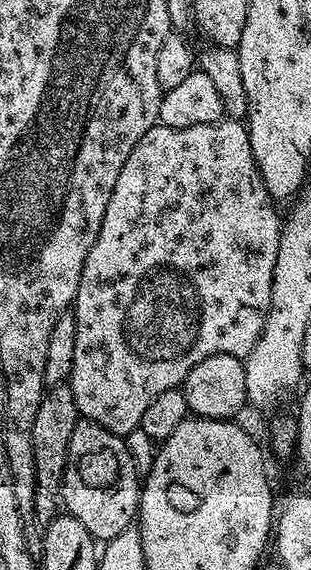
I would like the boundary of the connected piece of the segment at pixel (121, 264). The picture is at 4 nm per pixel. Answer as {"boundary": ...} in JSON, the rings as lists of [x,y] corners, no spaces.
{"boundary":[[[223,117],[217,123],[192,125],[184,129],[155,125],[148,129],[148,133],[144,133],[144,137],[140,137],[132,153],[128,153],[128,161],[124,161],[120,177],[116,177],[116,189],[112,189],[100,233],[84,261],[80,285],[72,304],[72,314],[76,321],[76,353],[68,386],[72,389],[72,397],[81,418],[117,435],[131,435],[141,428],[144,412],[148,405],[152,405],[154,398],[165,391],[181,388],[192,365],[200,365],[204,357],[220,353],[239,357],[250,354],[252,348],[260,342],[262,330],[270,317],[272,277],[278,264],[280,237],[284,230],[283,220],[280,215],[278,219],[278,211],[274,207],[277,207],[276,201],[264,185],[264,177],[256,165],[256,157],[252,157],[250,132],[245,122]]]}

